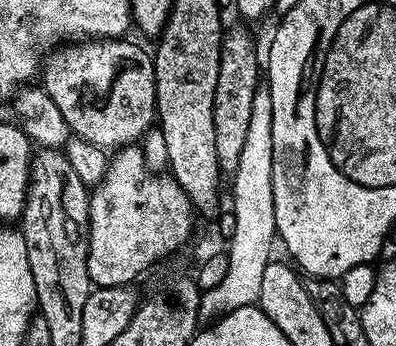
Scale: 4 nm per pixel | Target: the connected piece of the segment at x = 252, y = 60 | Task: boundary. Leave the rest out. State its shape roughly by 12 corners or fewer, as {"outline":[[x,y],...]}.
{"outline":[[244,29],[225,32],[214,87],[214,143],[235,173],[262,57]]}

